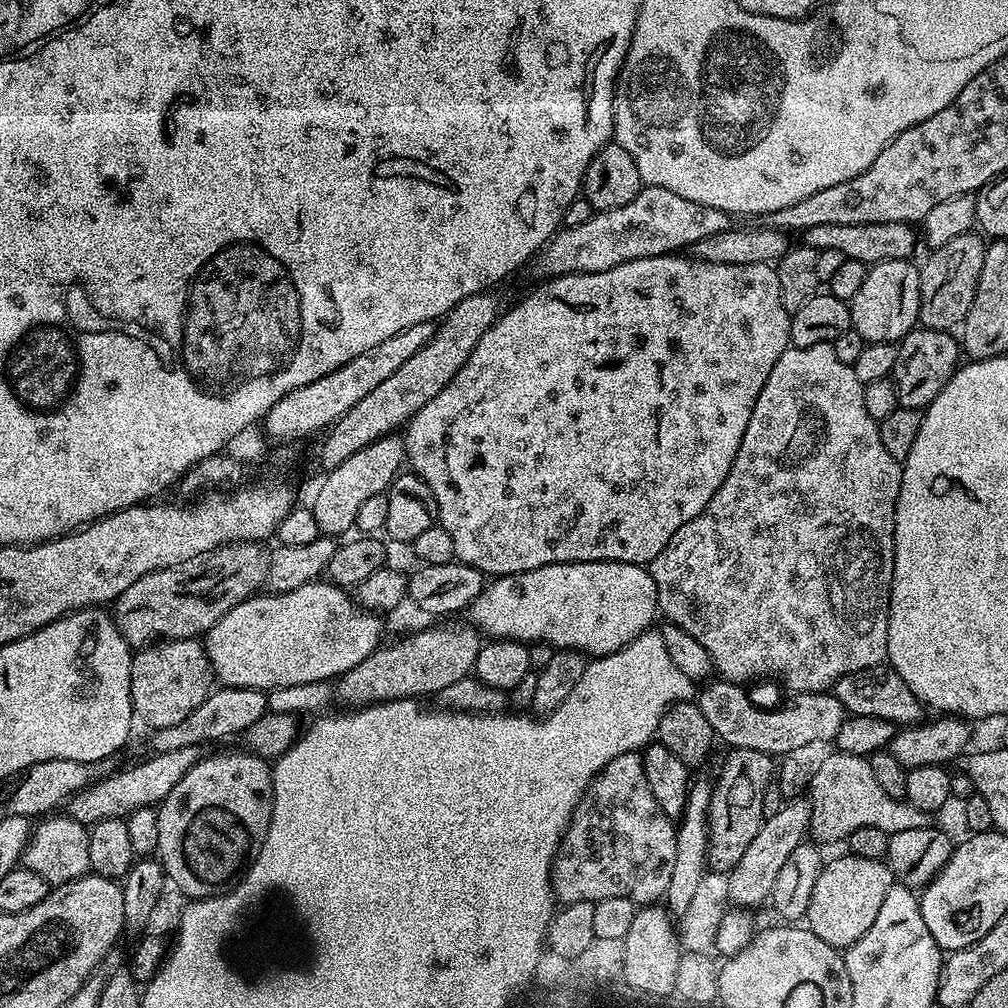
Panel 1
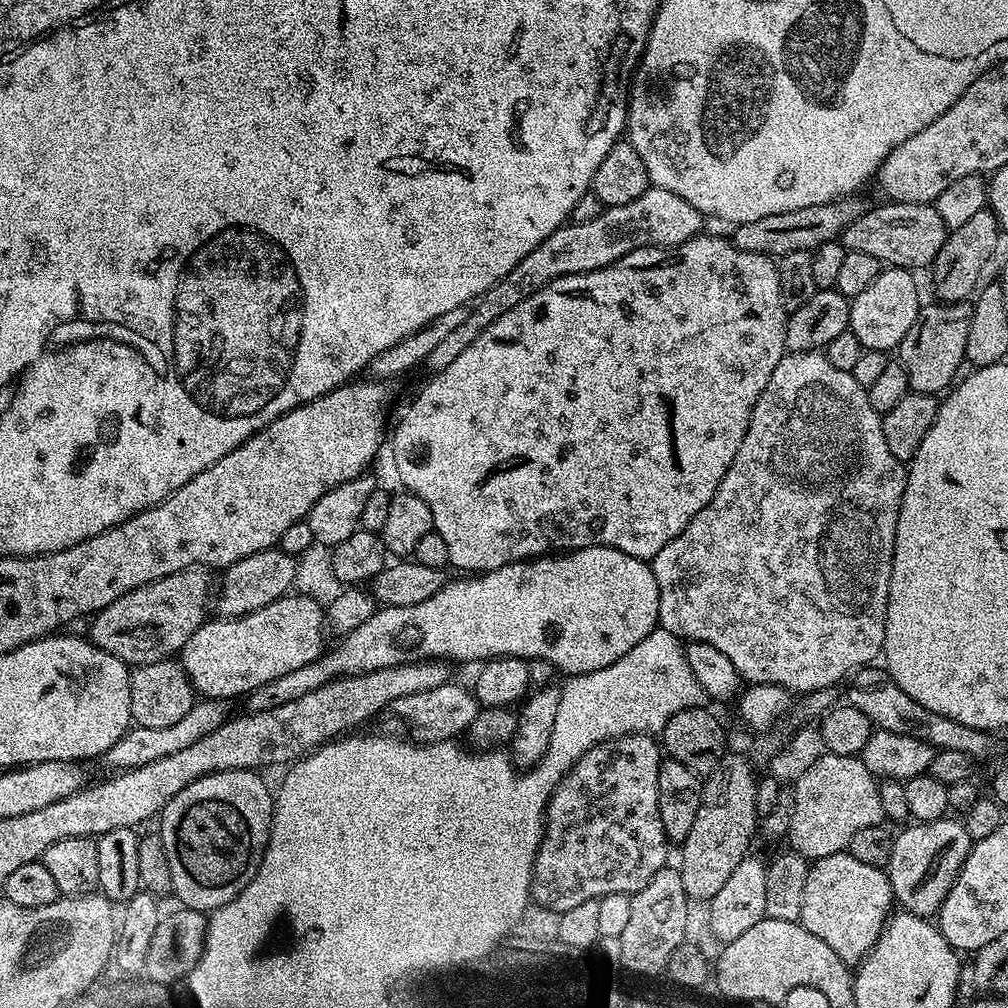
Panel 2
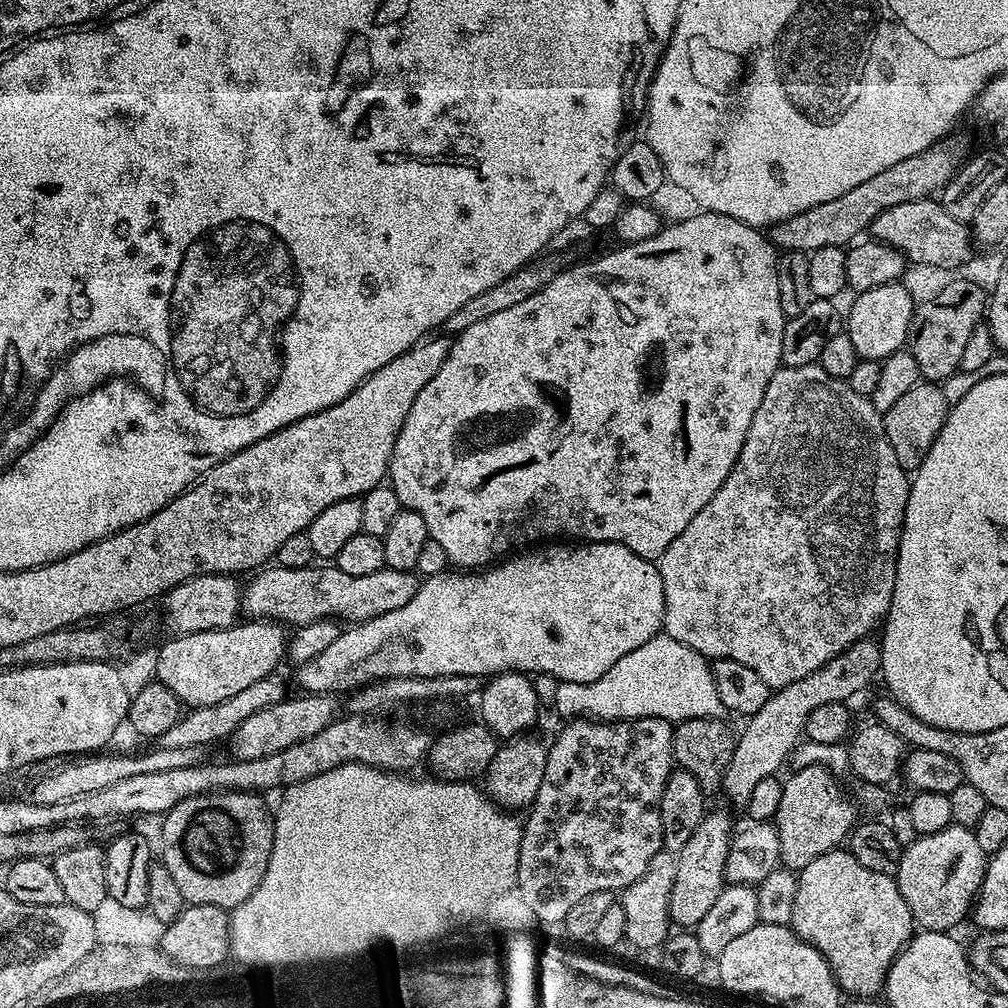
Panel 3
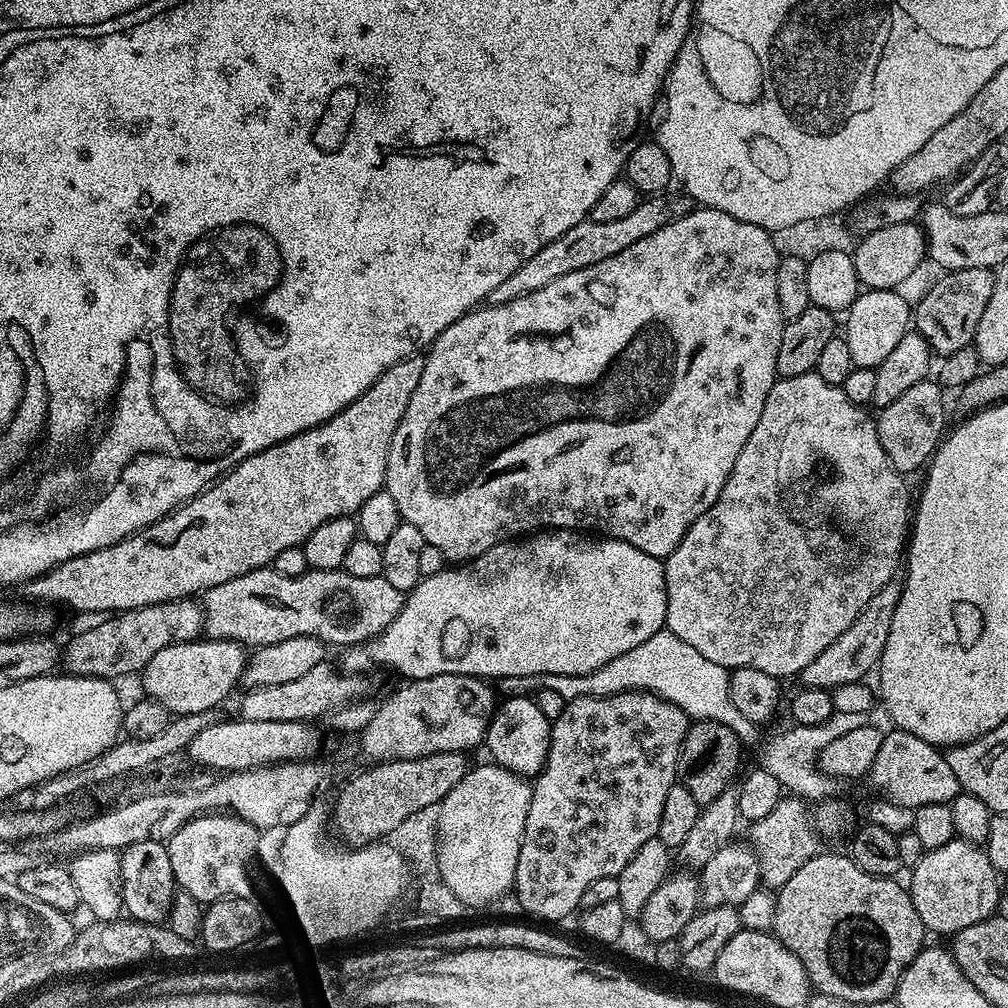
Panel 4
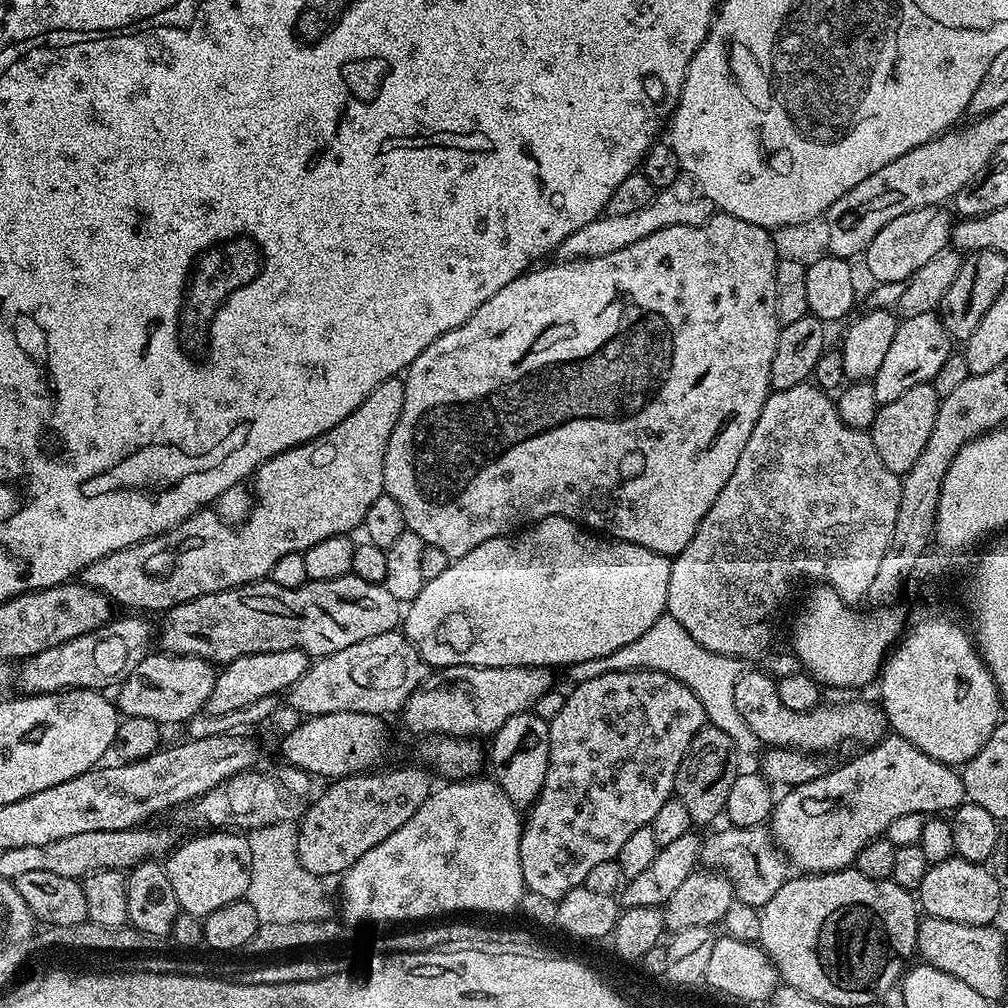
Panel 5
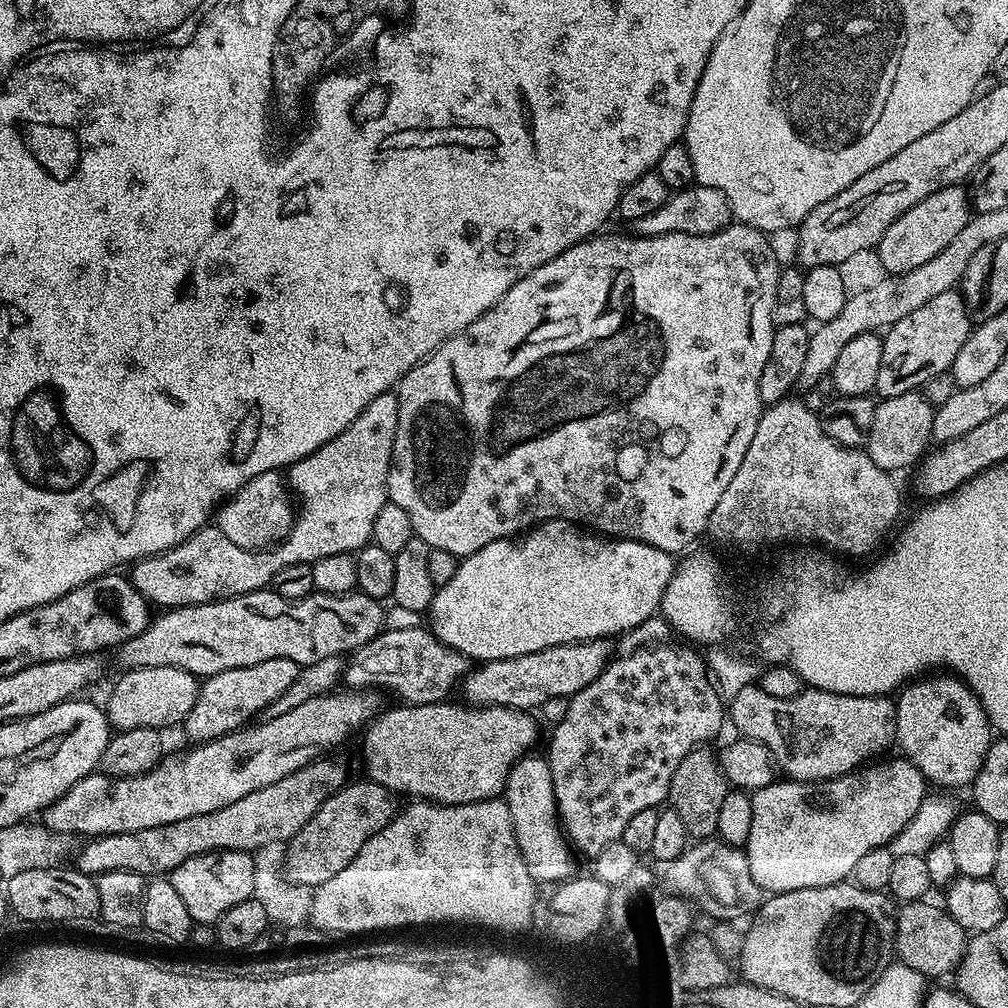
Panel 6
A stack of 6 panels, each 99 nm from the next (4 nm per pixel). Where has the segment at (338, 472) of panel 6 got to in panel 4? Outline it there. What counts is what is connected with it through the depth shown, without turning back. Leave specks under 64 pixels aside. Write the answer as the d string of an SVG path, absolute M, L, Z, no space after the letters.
M417 354L402 358L402 362L394 362L394 366L386 369L378 378L378 382L374 382L374 386L370 386L370 390L366 390L366 394L362 394L357 400L350 402L350 406L346 406L338 414L334 414L334 418L330 418L294 438L286 438L258 454L247 456L242 462L234 465L229 472L225 472L219 480L214 481L204 491L198 493L195 498L186 501L175 512L171 512L169 516L163 516L158 522L154 522L141 532L135 532L122 542L114 542L114 546L106 546L102 550L94 550L90 554L82 554L78 558L70 558L66 562L54 566L46 574L28 581L26 585L27 599L45 606L65 604L66 607L73 608L76 612L119 614L151 604L196 598L214 586L222 586L222 582L230 582L230 578L242 578L242 574L250 574L259 568L269 567L272 560L278 558L278 554L282 554L282 550L301 547L306 542L306 538L310 538L310 534L314 534L314 530L318 530L318 526L322 526L322 522L330 522L330 518L352 516L359 512L362 502L366 502L366 498L370 498L370 494L379 492L384 488L386 462L390 458L390 442L394 442L394 430L398 430L398 422L402 422L402 414L406 414L406 406L410 406L410 398L414 395L414 389L417 388L418 381L422 378L424 359L423 355Z

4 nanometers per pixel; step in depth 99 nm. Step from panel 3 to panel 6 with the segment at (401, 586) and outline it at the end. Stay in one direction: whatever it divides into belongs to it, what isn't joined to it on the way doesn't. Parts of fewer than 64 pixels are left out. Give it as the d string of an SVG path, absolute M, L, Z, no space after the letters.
M271 590L242 594L209 604L191 604L185 608L161 611L160 617L149 619L146 630L130 638L118 649L121 669L149 668L150 666L174 666L192 673L197 678L222 674L231 668L254 666L274 658L286 658L301 666L322 662L322 658L351 654L366 642L370 642L384 628L385 605L381 601L362 594L350 592L318 592L313 590L301 600L287 600Z

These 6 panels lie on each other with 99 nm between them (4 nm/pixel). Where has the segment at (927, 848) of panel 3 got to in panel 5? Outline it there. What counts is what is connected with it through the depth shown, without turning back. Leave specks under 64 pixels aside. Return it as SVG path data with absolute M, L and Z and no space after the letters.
M954 854L949 860L929 867L926 878L922 878L918 889L918 904L927 915L934 918L982 926L995 921L1001 893L1000 883L997 882L991 867L966 862Z

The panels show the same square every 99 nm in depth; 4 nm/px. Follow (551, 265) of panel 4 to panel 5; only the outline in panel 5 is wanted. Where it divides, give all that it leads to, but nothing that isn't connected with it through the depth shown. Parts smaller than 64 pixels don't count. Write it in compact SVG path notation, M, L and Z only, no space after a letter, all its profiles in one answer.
M660 190L656 197L638 214L622 214L618 218L601 214L594 222L586 222L582 230L574 230L570 238L563 240L555 250L557 261L585 260L586 258L602 258L602 254L614 254L614 250L623 250L625 246L634 246L642 238L654 234L658 230L666 230L666 226L702 226L714 215L710 198L699 194L693 196L675 196L675 191Z

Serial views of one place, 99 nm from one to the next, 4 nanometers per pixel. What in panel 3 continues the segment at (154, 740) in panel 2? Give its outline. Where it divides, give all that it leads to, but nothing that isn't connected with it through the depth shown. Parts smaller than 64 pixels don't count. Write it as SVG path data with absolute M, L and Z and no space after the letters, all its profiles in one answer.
M273 674L266 678L258 678L258 682L246 686L246 690L241 690L240 693L234 694L222 702L214 702L214 706L202 706L185 711L180 720L174 722L174 726L170 726L170 730L166 730L166 734L159 736L159 747L194 746L201 748L209 746L208 744L216 744L219 740L220 743L227 741L233 730L242 726L242 722L246 722L246 718L250 718L250 714L258 714L258 710L266 710L270 706L281 704L286 699L284 684L278 677L279 675Z

